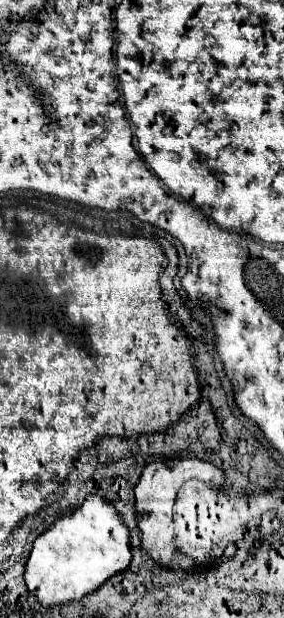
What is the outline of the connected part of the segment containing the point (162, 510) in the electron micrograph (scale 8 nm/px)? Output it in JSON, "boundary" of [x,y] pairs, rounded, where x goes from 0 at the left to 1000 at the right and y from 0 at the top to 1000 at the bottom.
{"boundary":[[[609,741],[609,744],[532,748],[504,761],[489,783],[475,786],[475,822],[489,832],[482,848],[504,864],[504,887],[539,900],[553,913],[574,913],[595,919],[637,919],[637,922],[673,919],[673,903],[644,896],[609,874],[609,812],[637,783],[665,773],[701,773],[750,786],[792,783],[792,764],[771,754],[701,741]]]}

